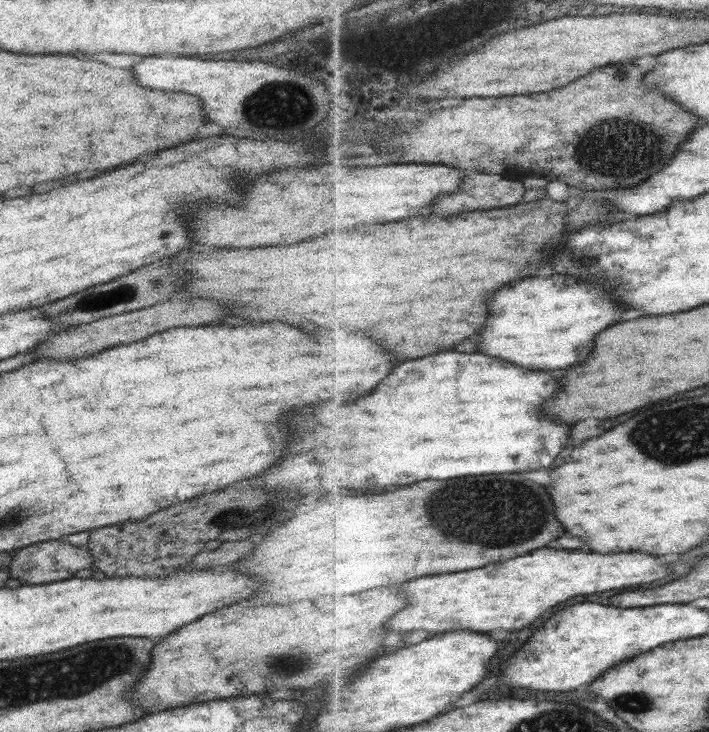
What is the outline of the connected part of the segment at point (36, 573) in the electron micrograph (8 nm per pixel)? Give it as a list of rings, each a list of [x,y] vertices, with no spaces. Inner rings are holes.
[[[49,539],[47,542],[30,544],[17,550],[15,556],[11,558],[7,573],[17,578],[23,585],[45,584],[71,578],[77,570],[90,568],[91,564],[93,564],[93,557],[86,548],[73,546],[63,539]]]

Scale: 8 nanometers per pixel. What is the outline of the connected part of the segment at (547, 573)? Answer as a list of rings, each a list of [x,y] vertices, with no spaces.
[[[539,548],[527,556],[489,564],[479,570],[467,570],[465,574],[455,572],[425,576],[405,584],[403,592],[407,592],[408,608],[391,620],[389,628],[391,632],[403,633],[423,630],[429,632],[429,636],[433,632],[439,634],[469,629],[483,634],[497,628],[521,630],[569,598],[649,584],[669,574],[671,570],[667,564],[661,564],[657,556],[643,552],[597,554]]]

